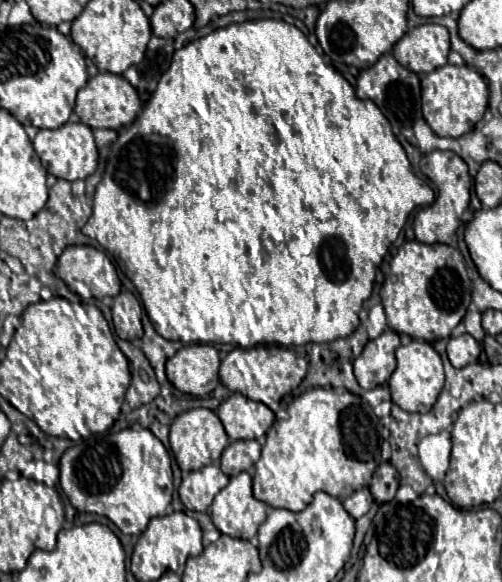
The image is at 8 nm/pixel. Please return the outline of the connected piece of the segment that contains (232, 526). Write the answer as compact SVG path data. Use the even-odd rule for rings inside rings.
M248 472L232 476L230 484L216 494L210 510L212 522L222 534L244 540L256 536L258 526L268 514L268 506L252 494L252 476Z

